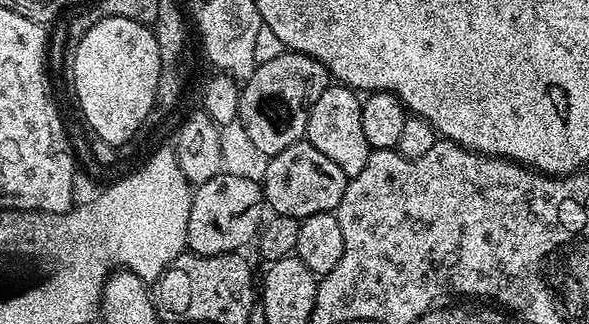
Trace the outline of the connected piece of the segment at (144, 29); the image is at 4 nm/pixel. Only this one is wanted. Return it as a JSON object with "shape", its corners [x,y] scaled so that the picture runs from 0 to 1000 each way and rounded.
{"shape":[[[182,52],[175,68],[168,68],[163,80],[151,86],[151,96],[144,102],[124,160],[124,179],[127,179],[127,299],[134,309],[134,336],[141,346],[143,367],[148,370],[149,401],[153,401],[156,414],[170,420],[183,448],[190,454],[207,454],[205,448],[212,444],[229,407],[234,414],[238,401],[241,401],[246,355],[253,355],[253,343],[260,330],[260,306],[267,281],[267,244],[273,219],[273,182],[267,157],[267,120],[263,117],[261,99],[248,77],[226,71],[226,59]]]}

